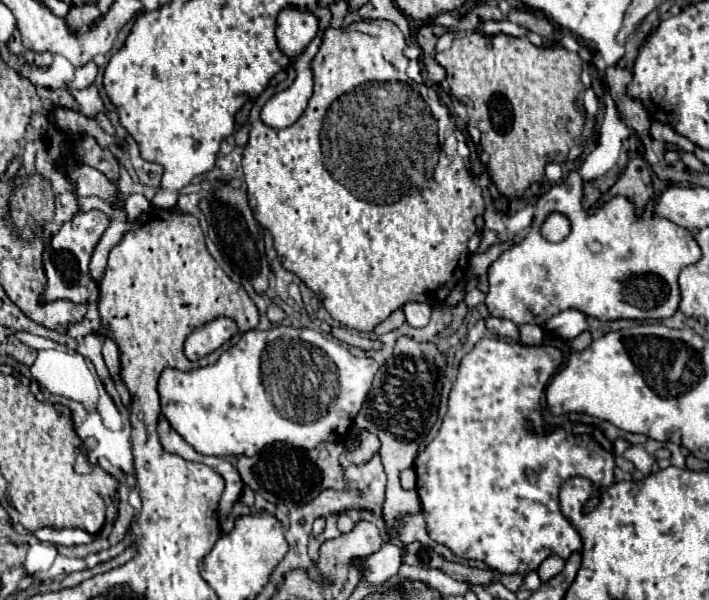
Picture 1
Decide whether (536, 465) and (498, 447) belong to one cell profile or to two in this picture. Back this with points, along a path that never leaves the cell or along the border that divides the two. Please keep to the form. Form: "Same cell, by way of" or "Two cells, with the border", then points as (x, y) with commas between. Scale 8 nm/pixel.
Same cell, by way of (517, 457)

